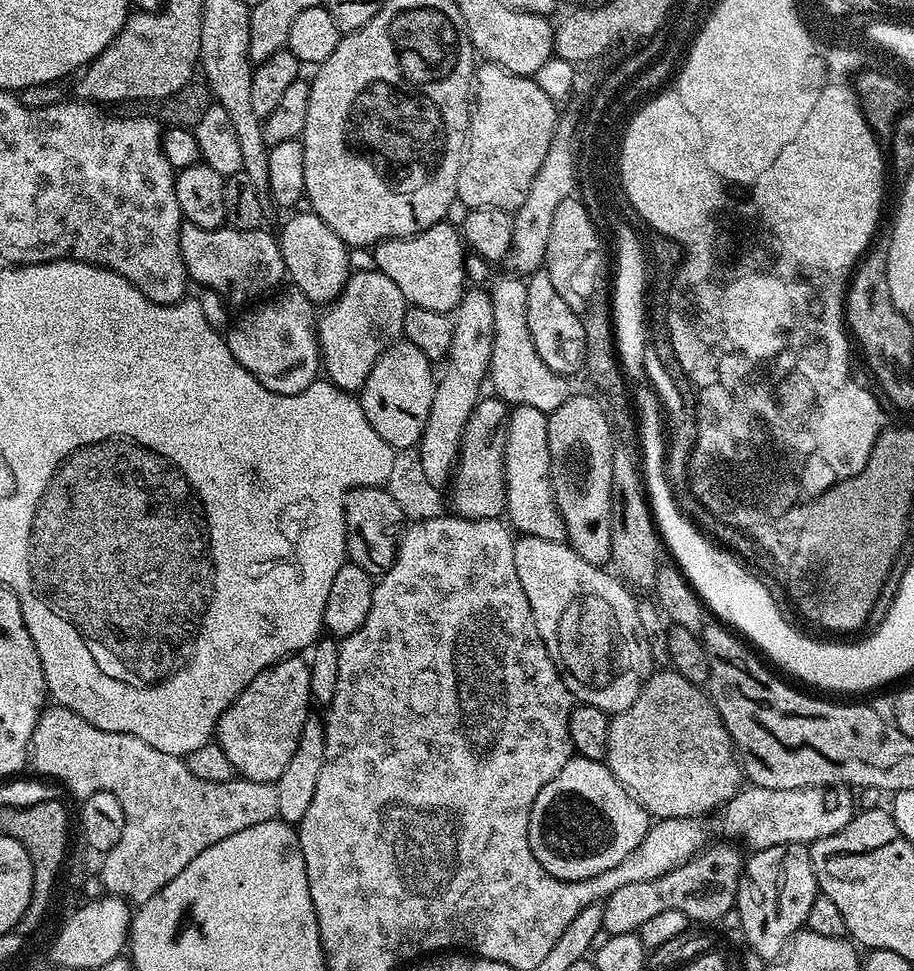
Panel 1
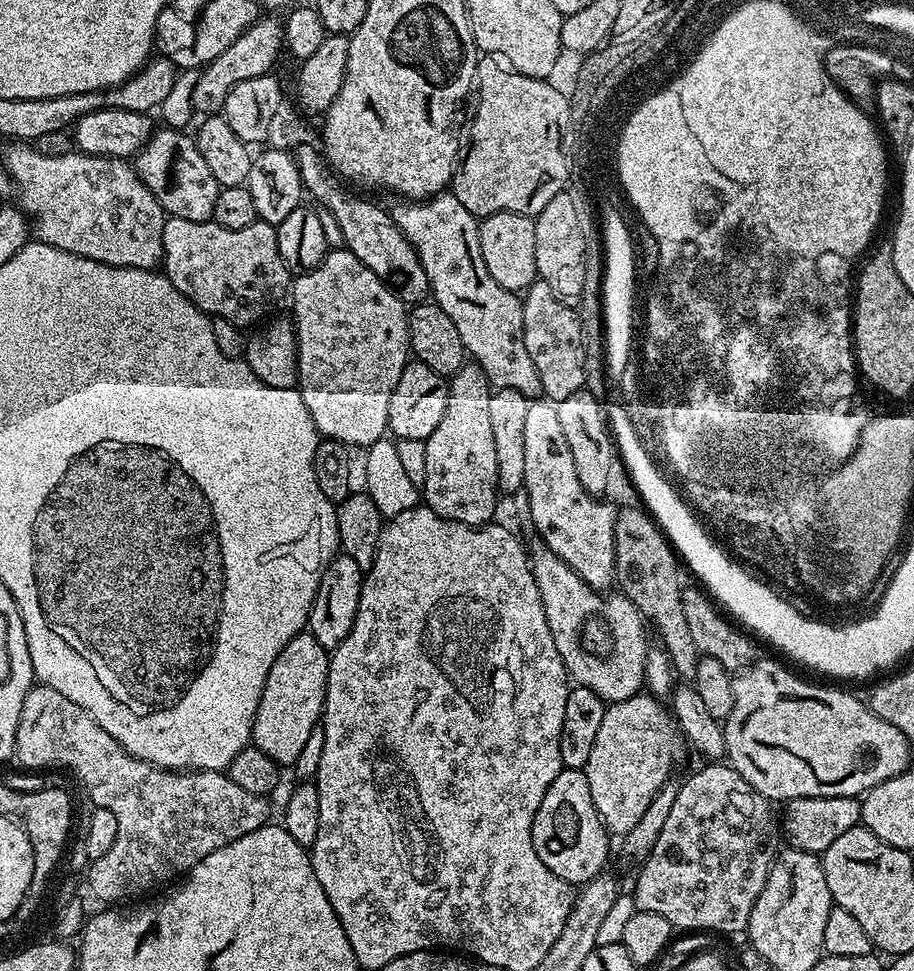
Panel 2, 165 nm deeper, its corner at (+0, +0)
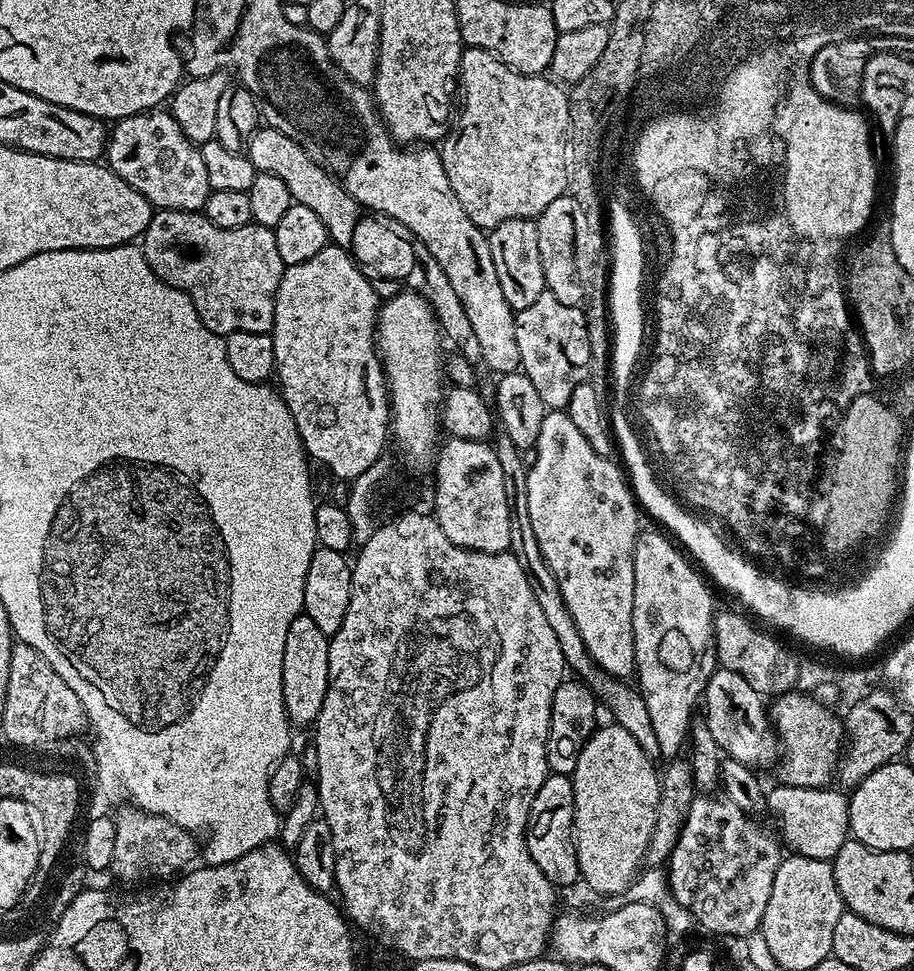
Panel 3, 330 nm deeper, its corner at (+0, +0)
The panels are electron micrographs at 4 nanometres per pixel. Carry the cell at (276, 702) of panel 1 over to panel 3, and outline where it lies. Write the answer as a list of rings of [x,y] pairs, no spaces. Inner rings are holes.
[[[298,615],[294,622],[290,622],[290,630],[286,633],[286,650],[282,654],[282,698],[286,714],[293,725],[311,725],[322,710],[322,702],[328,689],[329,639],[306,615]]]

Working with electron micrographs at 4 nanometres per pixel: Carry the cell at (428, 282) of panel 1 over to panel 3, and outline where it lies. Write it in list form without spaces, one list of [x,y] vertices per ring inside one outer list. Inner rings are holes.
[[[261,126],[248,140],[246,155],[257,172],[275,174],[278,178],[282,178],[282,182],[286,182],[286,186],[290,189],[293,201],[314,210],[314,214],[322,218],[322,226],[331,243],[338,245],[339,248],[350,248],[355,224],[362,217],[360,203],[326,169],[318,166],[314,158],[310,158],[310,154],[306,154],[306,150],[302,150],[302,146],[294,142],[294,138],[286,138],[286,134],[278,130]]]

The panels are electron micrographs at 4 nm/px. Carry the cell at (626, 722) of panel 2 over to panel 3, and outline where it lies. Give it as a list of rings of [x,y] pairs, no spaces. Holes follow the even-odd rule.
[[[613,722],[597,727],[586,742],[578,758],[578,766],[572,771],[574,786],[574,822],[572,839],[576,842],[575,856],[580,863],[583,883],[588,883],[596,892],[604,896],[619,897],[632,885],[641,871],[648,854],[648,843],[654,834],[656,807],[660,797],[661,773],[656,772],[654,760],[647,756],[642,746],[634,740],[630,730]]]

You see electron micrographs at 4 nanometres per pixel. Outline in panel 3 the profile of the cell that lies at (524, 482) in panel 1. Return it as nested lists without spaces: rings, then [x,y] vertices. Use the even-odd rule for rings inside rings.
[[[548,410],[545,417],[542,418],[542,430],[538,433],[538,442],[534,449],[532,462],[527,469],[528,481],[526,482],[527,505],[530,512],[530,523],[534,528],[534,535],[538,540],[538,547],[542,552],[542,558],[545,559],[546,566],[553,572],[557,579],[558,589],[562,592],[562,598],[565,599],[566,607],[570,610],[570,615],[577,623],[578,631],[582,634],[582,640],[586,644],[586,650],[593,656],[594,662],[604,671],[611,675],[628,678],[636,671],[636,655],[634,654],[634,626],[632,625],[632,615],[634,614],[634,550],[636,549],[636,537],[642,531],[642,525],[636,521],[636,508],[638,512],[638,501],[622,471],[621,465],[615,459],[598,454],[590,442],[574,426],[574,422],[568,417],[567,411]]]

